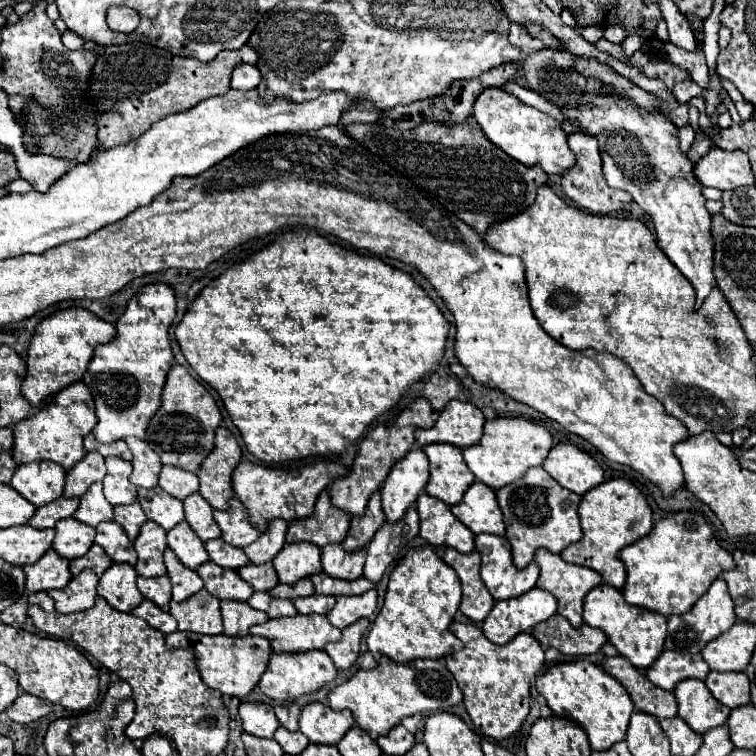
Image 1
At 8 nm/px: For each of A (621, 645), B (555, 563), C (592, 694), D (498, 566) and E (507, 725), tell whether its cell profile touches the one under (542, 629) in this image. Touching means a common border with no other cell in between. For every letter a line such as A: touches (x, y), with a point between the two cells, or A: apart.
A: touches (597, 629)
B: touches (569, 621)
C: touches (574, 658)
D: apart
E: touches (537, 639)

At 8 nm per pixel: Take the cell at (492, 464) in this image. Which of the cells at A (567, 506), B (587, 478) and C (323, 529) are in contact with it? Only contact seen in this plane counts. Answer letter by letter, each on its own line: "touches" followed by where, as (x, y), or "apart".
A: touches (519, 478)
B: touches (547, 456)
C: apart

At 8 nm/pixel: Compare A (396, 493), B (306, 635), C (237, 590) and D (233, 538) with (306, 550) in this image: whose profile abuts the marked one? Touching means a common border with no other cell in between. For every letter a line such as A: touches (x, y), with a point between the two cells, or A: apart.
A: apart
B: apart
C: apart
D: apart

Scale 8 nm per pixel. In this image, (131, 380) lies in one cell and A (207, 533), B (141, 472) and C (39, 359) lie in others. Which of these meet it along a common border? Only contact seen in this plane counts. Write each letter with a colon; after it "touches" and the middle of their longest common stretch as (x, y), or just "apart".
A: apart
B: touches (135, 437)
C: touches (95, 348)

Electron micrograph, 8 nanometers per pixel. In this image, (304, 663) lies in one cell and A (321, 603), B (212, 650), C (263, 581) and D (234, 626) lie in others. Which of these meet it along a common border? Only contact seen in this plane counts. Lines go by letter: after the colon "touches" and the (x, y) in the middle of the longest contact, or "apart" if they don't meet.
A: apart
B: touches (265, 668)
C: apart
D: apart

